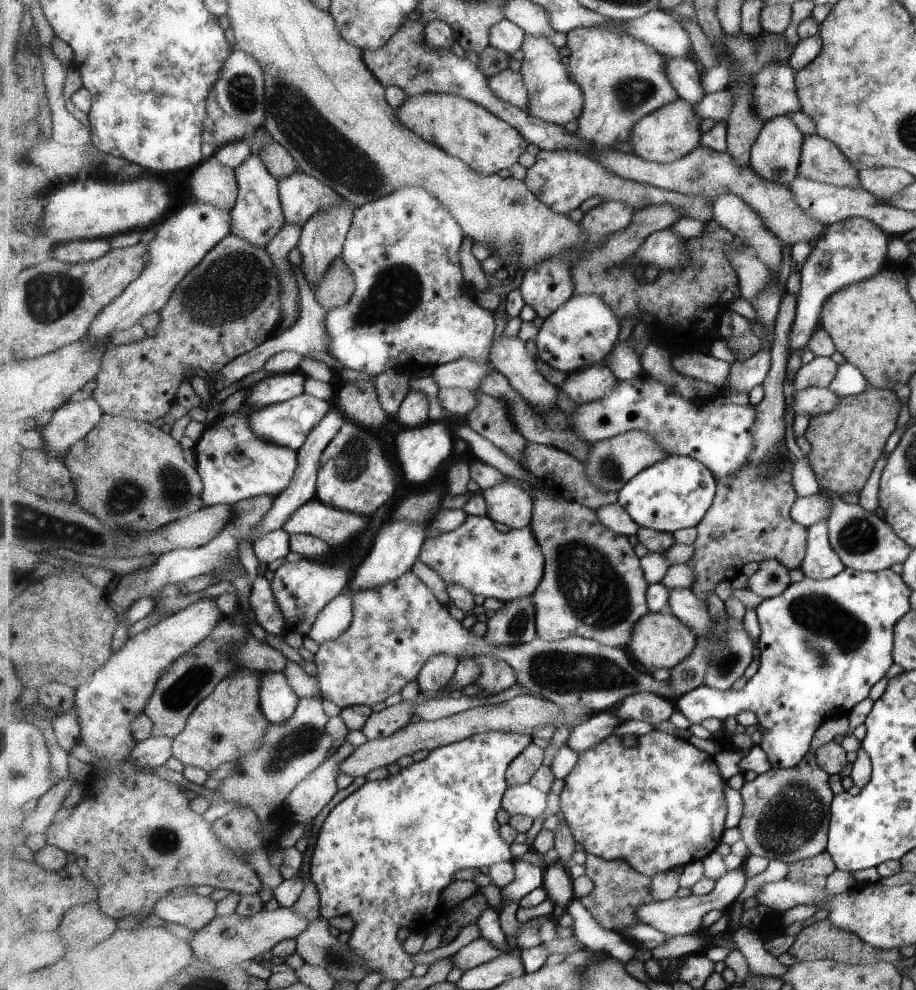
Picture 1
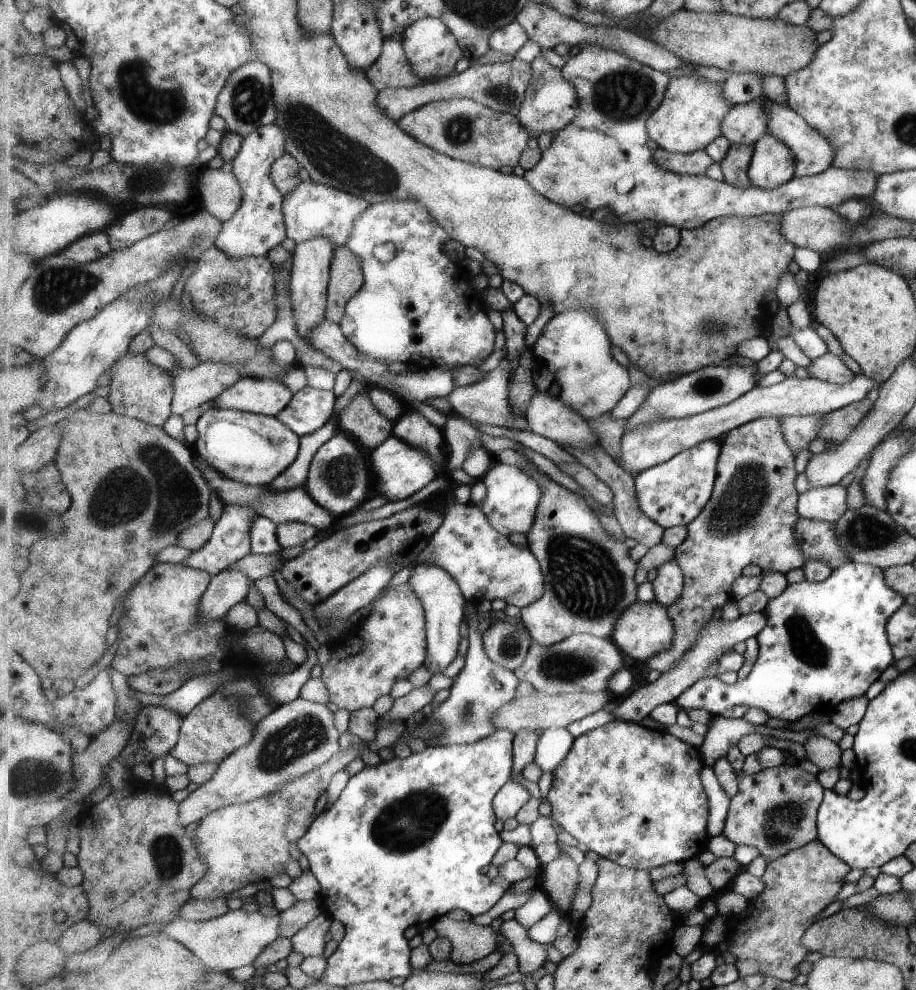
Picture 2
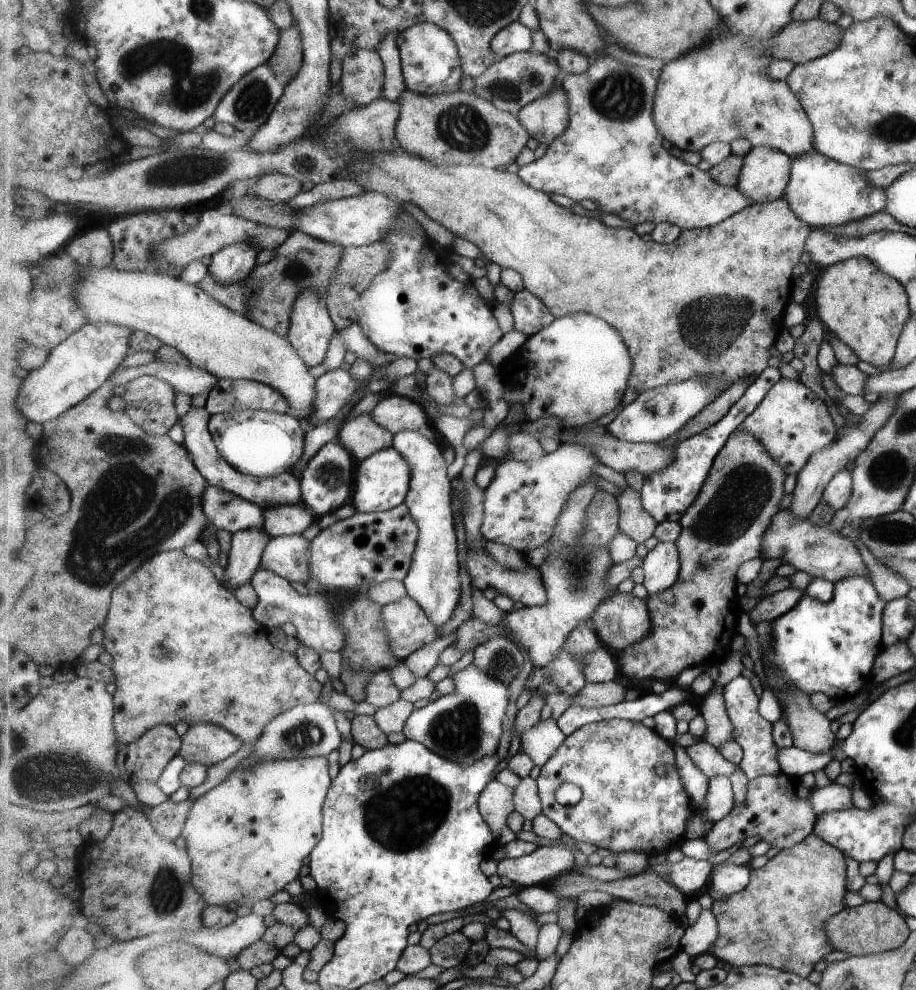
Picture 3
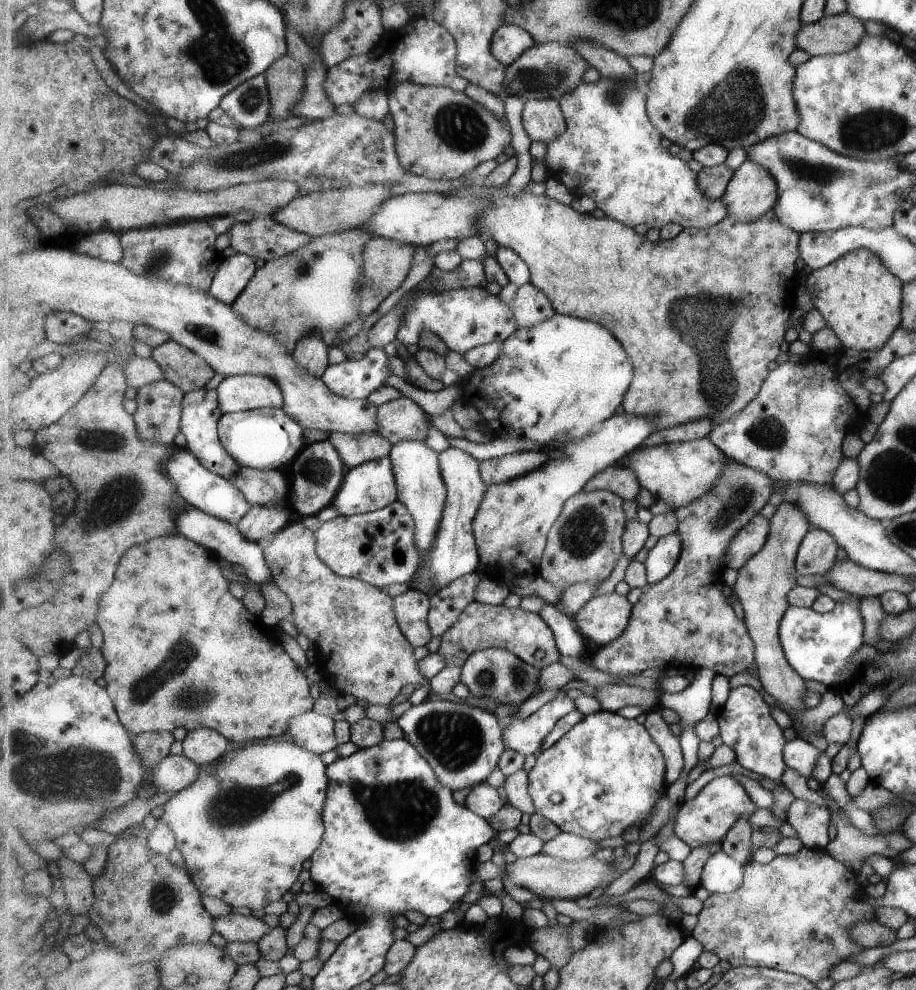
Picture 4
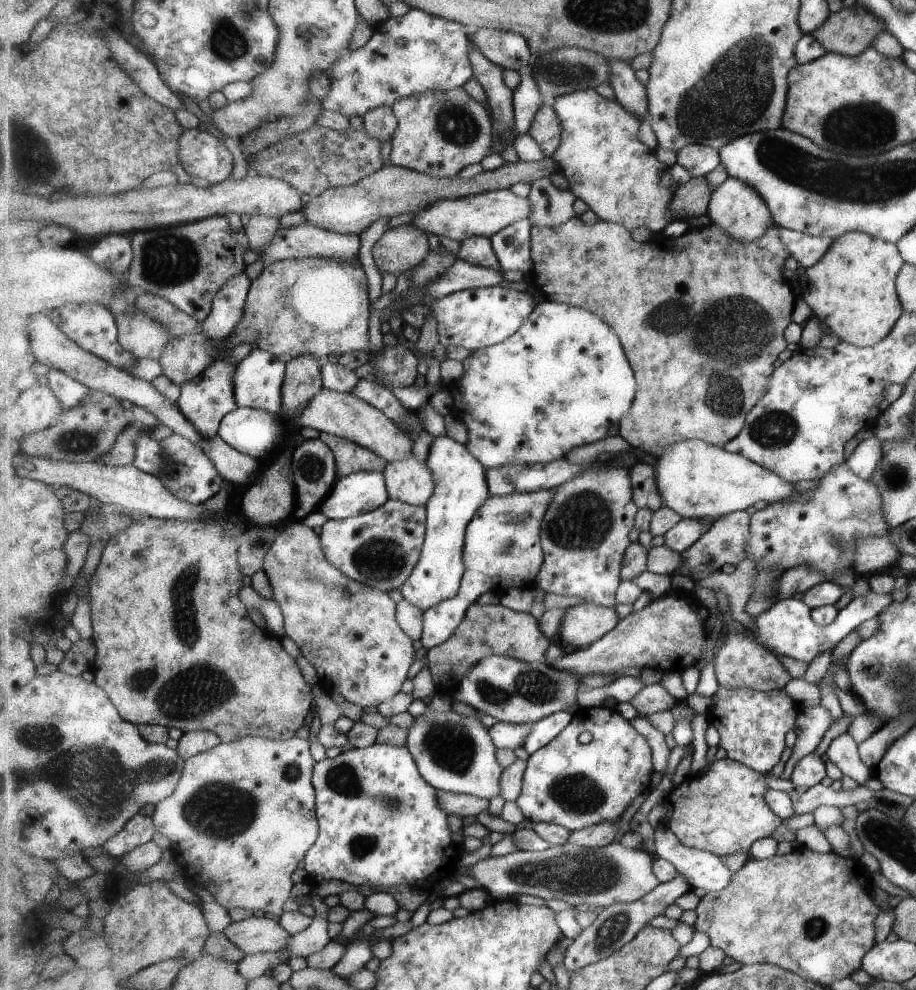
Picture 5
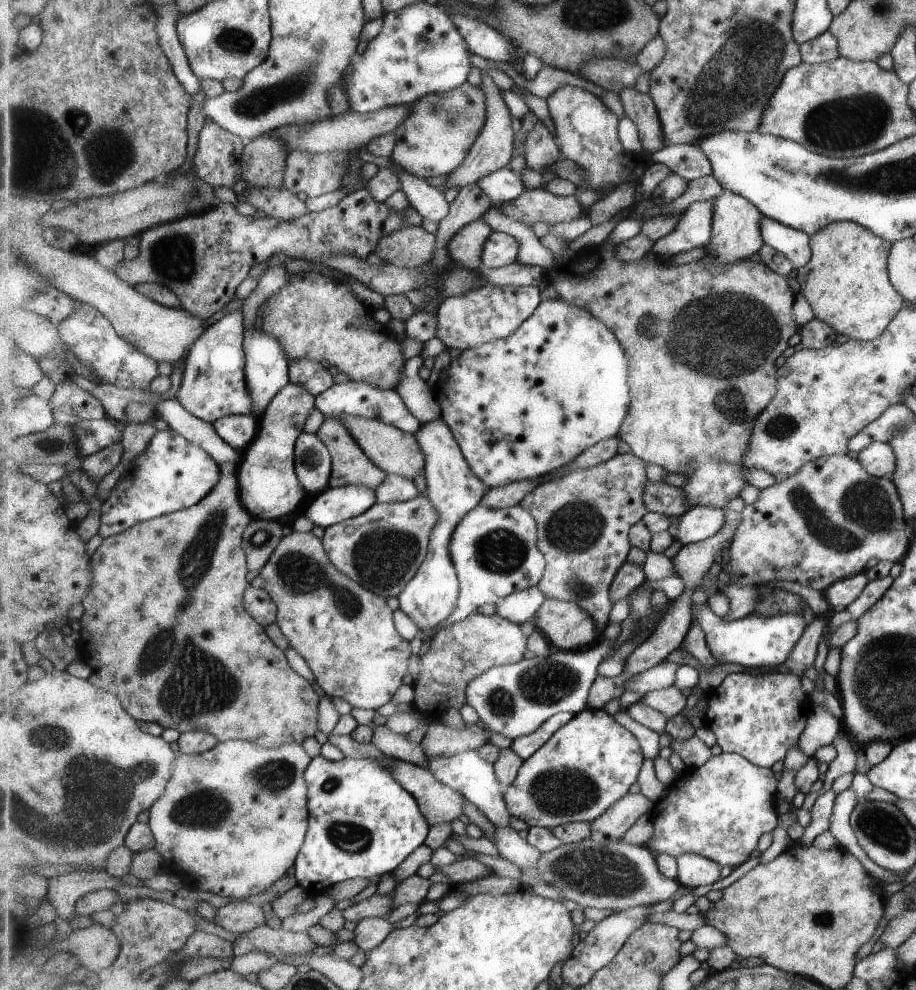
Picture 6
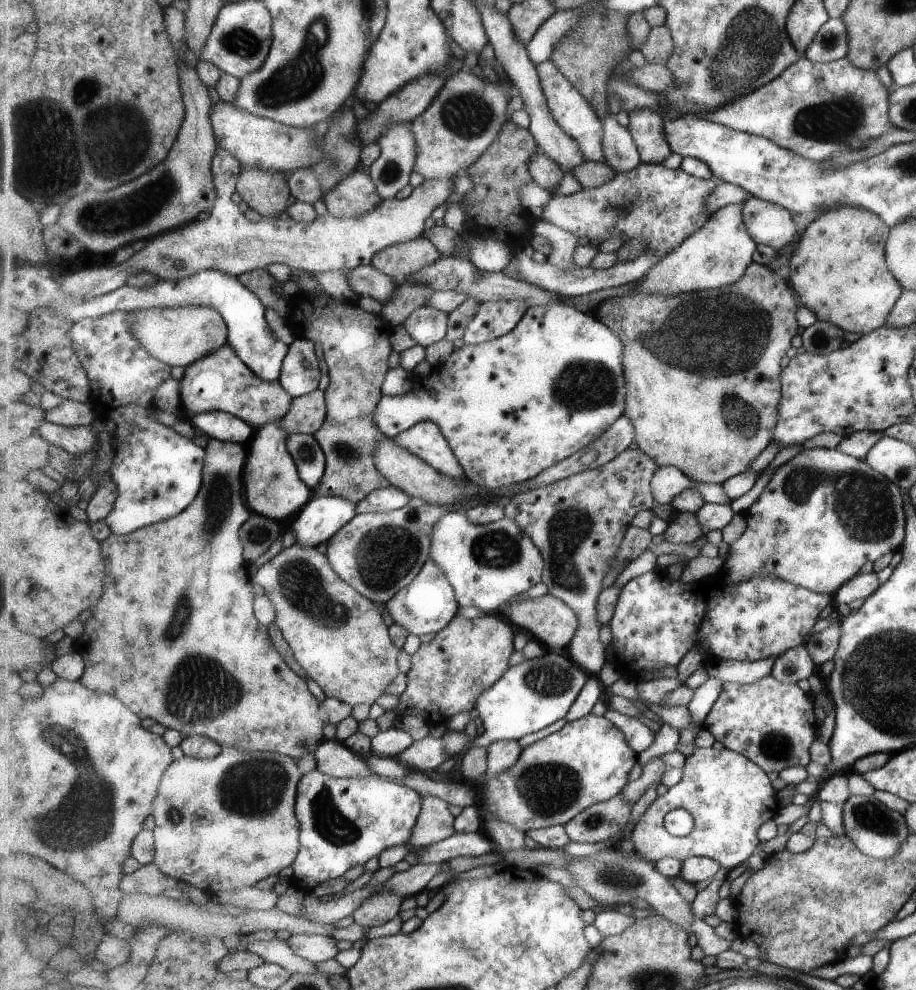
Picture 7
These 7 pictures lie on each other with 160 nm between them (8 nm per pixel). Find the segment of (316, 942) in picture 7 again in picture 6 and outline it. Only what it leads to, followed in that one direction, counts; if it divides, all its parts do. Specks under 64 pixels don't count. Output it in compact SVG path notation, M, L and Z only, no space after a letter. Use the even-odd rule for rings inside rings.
M266 924L239 934L234 941L236 957L261 952L269 955L303 955L315 950L317 944L307 932L295 933L282 927L274 930Z

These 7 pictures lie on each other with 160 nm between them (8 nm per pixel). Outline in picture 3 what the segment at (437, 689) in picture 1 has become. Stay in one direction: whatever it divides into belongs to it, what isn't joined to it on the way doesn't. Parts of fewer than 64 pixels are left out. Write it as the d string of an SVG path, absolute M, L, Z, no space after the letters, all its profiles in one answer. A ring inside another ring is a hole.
M401 431L394 436L394 447L407 459L412 470L410 491L406 496L405 503L409 506L411 514L418 522L420 533L418 546L415 547L414 562L411 565L409 574L403 581L408 594L418 601L427 612L427 616L441 628L445 622L451 620L455 608L459 606L461 598L461 580L459 580L459 558L462 556L462 538L460 530L455 528L452 509L452 480L447 476L447 460L443 458L443 450L439 444L435 444L426 434L417 431Z

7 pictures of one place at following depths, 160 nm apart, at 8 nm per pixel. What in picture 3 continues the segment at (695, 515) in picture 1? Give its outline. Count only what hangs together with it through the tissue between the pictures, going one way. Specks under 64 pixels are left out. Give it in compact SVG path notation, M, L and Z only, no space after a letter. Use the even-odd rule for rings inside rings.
M769 367L758 379L755 379L749 388L741 395L735 404L728 410L726 415L711 428L706 431L679 442L676 448L675 460L662 471L645 477L643 488L640 490L643 506L645 510L657 520L680 521L686 514L698 496L710 475L711 467L714 466L715 459L719 452L727 444L731 435L738 430L738 426L763 402L768 390L773 388L776 382L781 380L781 370L778 367Z

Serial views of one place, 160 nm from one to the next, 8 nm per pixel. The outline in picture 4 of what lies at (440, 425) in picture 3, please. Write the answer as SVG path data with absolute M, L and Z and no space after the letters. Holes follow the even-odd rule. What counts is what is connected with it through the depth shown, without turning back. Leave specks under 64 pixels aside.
M391 374L387 378L384 385L397 388L403 396L415 400L419 406L422 406L426 412L433 418L443 414L457 400L458 395L461 395L463 388L460 384L445 387L443 390L429 391L415 387L412 384L405 382L402 378Z

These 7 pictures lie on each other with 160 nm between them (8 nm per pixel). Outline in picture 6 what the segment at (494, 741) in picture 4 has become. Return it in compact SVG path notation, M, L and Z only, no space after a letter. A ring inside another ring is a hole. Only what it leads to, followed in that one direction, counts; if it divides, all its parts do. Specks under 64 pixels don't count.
M478 749L465 750L457 756L451 756L451 758L441 758L441 756L431 758L431 756L427 756L427 762L429 764L426 768L433 772L433 776L439 782L443 782L443 784L460 792L474 806L483 810L492 824L511 827L512 815L507 805L507 798L505 798L505 787L499 781L495 764L481 758L481 752Z

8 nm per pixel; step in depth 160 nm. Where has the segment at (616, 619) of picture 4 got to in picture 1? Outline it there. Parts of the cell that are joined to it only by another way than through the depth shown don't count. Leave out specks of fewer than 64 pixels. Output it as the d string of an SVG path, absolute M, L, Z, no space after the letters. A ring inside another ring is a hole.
M670 611L649 612L645 618L635 624L634 639L631 640L628 650L640 667L647 672L653 672L657 669L671 671L679 664L683 664L687 660L687 656L691 656L695 652L697 643L696 634Z

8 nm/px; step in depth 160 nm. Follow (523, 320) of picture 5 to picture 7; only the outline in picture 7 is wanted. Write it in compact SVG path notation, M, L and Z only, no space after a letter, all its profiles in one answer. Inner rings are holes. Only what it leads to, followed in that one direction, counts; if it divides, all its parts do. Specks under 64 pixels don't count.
M484 301L467 325L463 340L465 344L479 344L506 335L515 328L530 306L525 301ZM419 307L402 322L402 327L417 344L424 347L445 338L449 313L435 307Z

